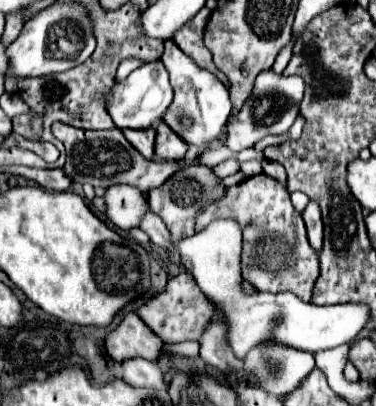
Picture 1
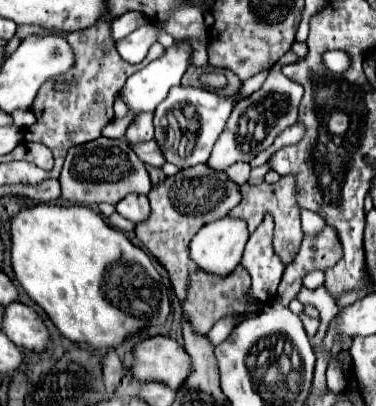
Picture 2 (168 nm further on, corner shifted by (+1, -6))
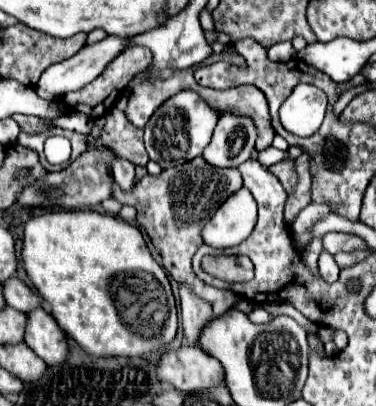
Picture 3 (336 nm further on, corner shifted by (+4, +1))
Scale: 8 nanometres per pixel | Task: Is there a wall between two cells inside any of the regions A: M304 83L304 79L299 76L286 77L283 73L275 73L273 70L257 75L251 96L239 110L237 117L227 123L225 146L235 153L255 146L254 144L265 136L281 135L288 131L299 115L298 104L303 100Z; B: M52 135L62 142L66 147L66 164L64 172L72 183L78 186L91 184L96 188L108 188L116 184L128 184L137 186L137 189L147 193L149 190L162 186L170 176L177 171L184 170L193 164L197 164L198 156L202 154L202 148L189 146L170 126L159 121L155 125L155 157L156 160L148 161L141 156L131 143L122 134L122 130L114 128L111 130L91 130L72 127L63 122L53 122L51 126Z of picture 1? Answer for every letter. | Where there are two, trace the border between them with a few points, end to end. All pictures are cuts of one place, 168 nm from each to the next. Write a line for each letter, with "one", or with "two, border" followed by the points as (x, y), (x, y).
A: one
B: two, border (189, 146), (180, 159), (156, 160)

